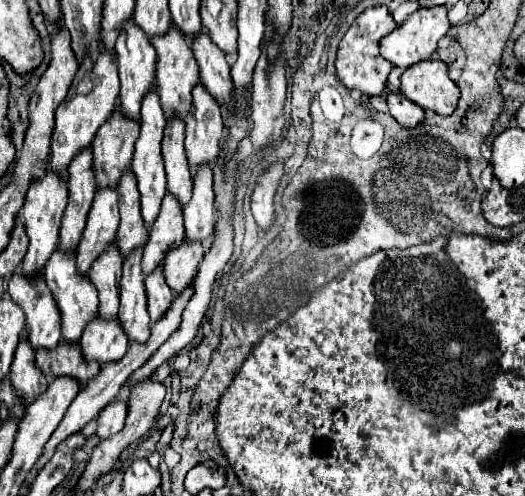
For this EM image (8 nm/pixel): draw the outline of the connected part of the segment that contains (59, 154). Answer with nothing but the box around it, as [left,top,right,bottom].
[51,50,119,178]

